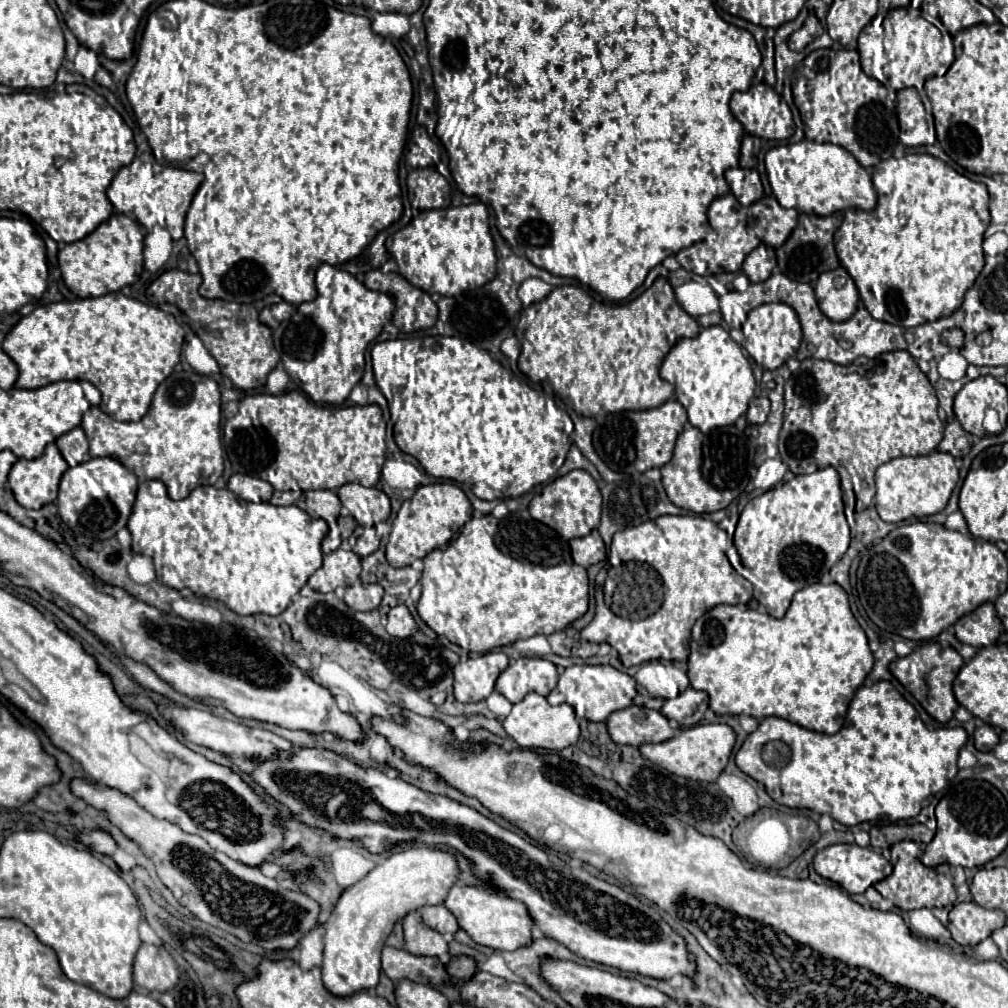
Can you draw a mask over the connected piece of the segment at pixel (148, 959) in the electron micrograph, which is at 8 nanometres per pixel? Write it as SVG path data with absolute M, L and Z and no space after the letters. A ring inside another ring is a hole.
M141 944L133 962L133 982L145 992L167 992L179 980L175 958L165 946Z

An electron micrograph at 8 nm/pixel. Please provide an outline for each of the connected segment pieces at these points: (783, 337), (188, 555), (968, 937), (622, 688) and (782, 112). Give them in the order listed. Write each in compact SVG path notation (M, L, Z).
M783 302L763 304L751 310L743 324L743 334L745 334L745 340L741 342L741 346L763 370L777 370L781 364L785 364L787 358L795 356L801 344L801 336L803 336L795 310Z
M159 480L139 484L133 512L127 528L133 536L131 550L153 558L157 582L183 590L189 588L199 598L223 602L229 610L249 614L281 614L291 598L307 584L309 576L321 568L321 540L327 534L327 522L307 516L297 506L273 506L269 502L247 502L227 488L199 486L187 498L175 502L167 496L167 488Z
M975 902L955 904L949 912L949 932L953 940L961 946L977 946L981 940L989 938L995 928L1007 922L1001 910L987 910Z
M583 664L583 666L569 666L563 670L563 674L559 676L559 684L547 696L547 702L553 706L571 704L579 718L587 718L591 722L605 722L611 712L631 706L635 694L637 694L635 680L629 674L619 672L613 666Z
M765 82L751 86L747 92L735 92L731 112L749 134L759 138L785 140L795 132L789 106Z

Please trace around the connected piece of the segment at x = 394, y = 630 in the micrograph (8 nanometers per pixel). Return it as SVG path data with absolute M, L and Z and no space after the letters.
M395 606L391 608L391 612L387 614L389 622L387 622L387 632L395 638L407 638L415 632L415 620L409 614L407 606Z

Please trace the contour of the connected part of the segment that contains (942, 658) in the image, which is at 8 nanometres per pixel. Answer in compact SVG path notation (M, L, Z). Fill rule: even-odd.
M925 642L919 648L915 648L909 656L897 658L891 664L891 674L923 704L923 708L931 718L935 718L937 722L947 722L953 718L953 712L959 706L951 686L961 666L963 666L963 658L957 654L957 650L941 648L939 642Z

